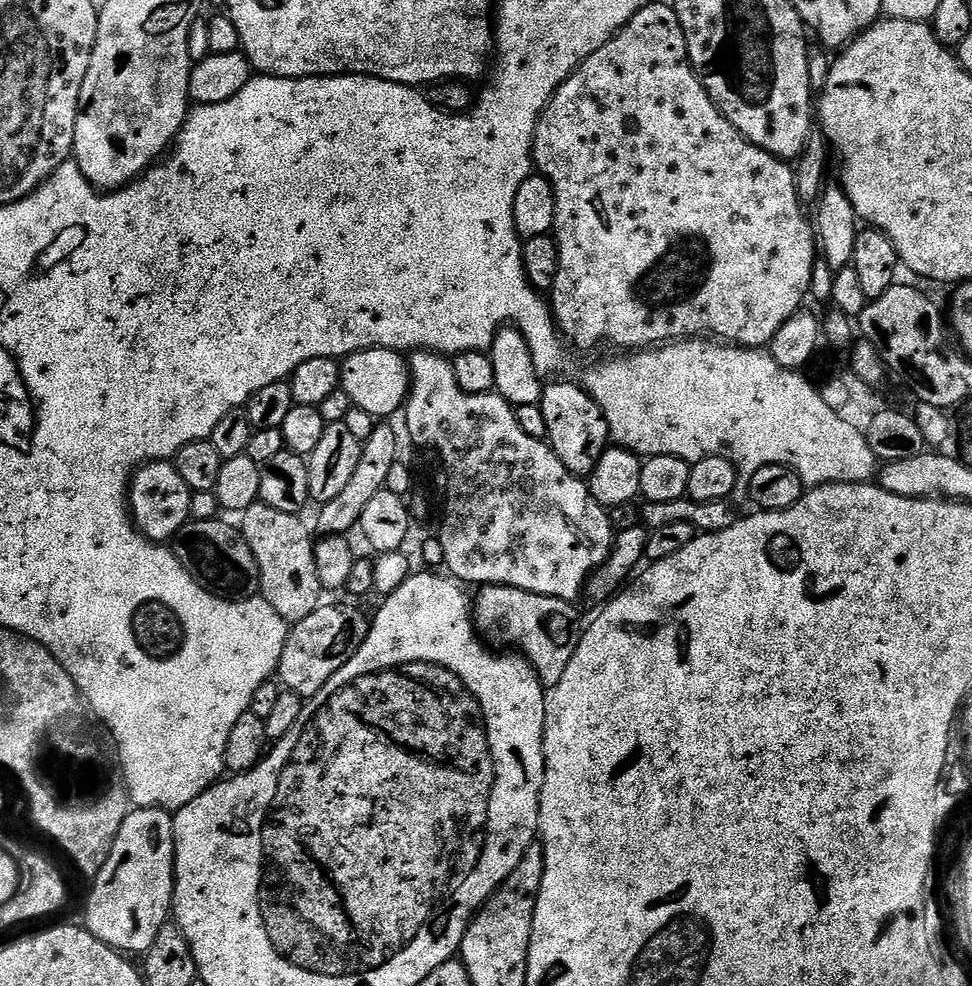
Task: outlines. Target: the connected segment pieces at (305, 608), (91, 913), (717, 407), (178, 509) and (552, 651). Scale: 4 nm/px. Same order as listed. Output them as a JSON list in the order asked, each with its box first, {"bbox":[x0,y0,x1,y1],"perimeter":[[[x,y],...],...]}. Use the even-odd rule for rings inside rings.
[{"bbox":[242,502,322,622],"perimeter":[[[259,502],[242,513],[242,520],[244,520],[244,524],[242,523],[244,537],[250,550],[254,550],[254,558],[258,562],[258,570],[260,571],[259,595],[270,606],[274,606],[274,610],[278,610],[278,614],[283,620],[295,622],[314,614],[314,610],[319,608],[322,603],[322,597],[320,597],[322,589],[318,578],[318,566],[314,558],[316,546],[310,528],[310,533],[308,533],[308,528],[303,524],[303,519],[300,516],[282,514],[282,510],[274,510],[274,506],[266,506]]]},{"bbox":[83,808,176,954],"perimeter":[[[136,808],[129,811],[126,822],[122,822],[122,830],[118,830],[118,838],[114,842],[114,846],[110,850],[110,858],[106,862],[106,866],[102,866],[102,870],[91,881],[92,893],[88,896],[88,909],[84,912],[83,923],[86,925],[88,932],[94,934],[96,940],[100,940],[104,944],[115,948],[117,952],[125,954],[143,954],[148,951],[150,946],[154,946],[154,938],[158,938],[158,934],[169,923],[172,916],[172,895],[174,894],[174,886],[176,885],[176,843],[174,842],[174,826],[172,825],[173,813],[162,808]]]},{"bbox":[582,338,878,489],"perimeter":[[[689,338],[679,342],[668,342],[663,346],[653,346],[647,350],[636,350],[631,354],[616,354],[613,360],[604,360],[596,364],[582,379],[582,387],[597,401],[603,410],[606,422],[609,423],[611,443],[617,448],[628,448],[641,458],[670,455],[674,458],[696,464],[702,458],[721,456],[732,460],[736,471],[741,477],[753,476],[762,466],[781,464],[793,468],[802,478],[802,482],[809,489],[818,488],[822,484],[867,484],[877,475],[878,461],[868,445],[867,435],[863,431],[854,429],[850,420],[843,420],[830,410],[824,403],[817,385],[814,386],[800,372],[791,372],[774,362],[774,358],[767,351],[759,348],[742,348],[727,342],[717,342],[712,338]]]},{"bbox":[130,460,192,542],"perimeter":[[[153,460],[136,469],[130,485],[130,511],[134,523],[149,540],[157,542],[175,541],[176,535],[192,520],[192,488],[186,484],[186,478],[176,468],[175,463],[167,460]]]},{"bbox":[474,584,582,689],"perimeter":[[[489,584],[477,592],[480,592],[474,596],[477,633],[489,645],[513,644],[516,647],[513,649],[519,650],[532,664],[545,689],[556,688],[558,682],[562,682],[562,674],[566,674],[566,666],[570,666],[570,658],[574,658],[574,650],[580,645],[582,623],[577,605],[501,584]]]}]

